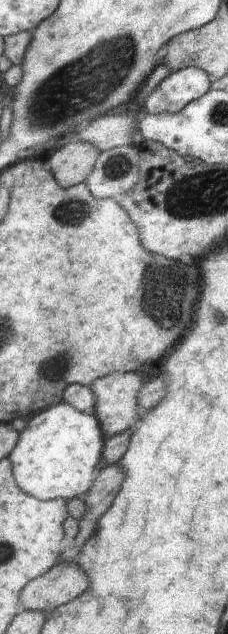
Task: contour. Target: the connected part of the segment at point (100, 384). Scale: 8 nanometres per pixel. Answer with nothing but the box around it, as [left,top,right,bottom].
[92,372,144,436]

